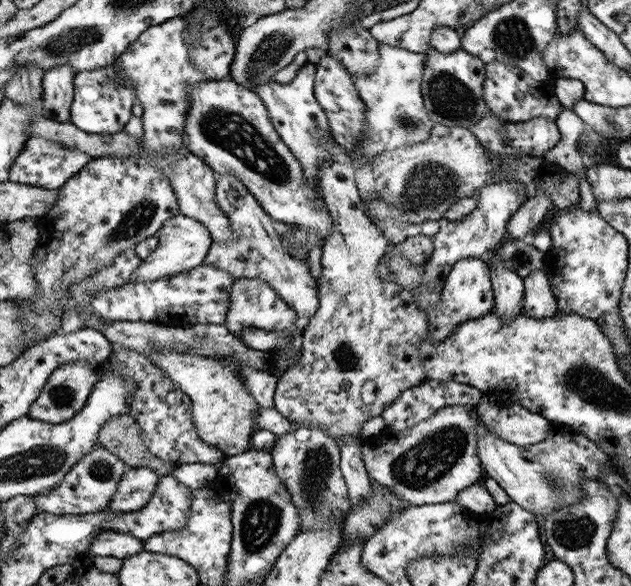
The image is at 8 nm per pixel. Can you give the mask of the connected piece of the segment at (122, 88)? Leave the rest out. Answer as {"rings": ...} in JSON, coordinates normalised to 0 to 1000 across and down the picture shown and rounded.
{"rings":[[[182,106],[146,121],[124,123],[117,135],[120,160],[111,188],[111,208],[124,220],[152,229],[184,227],[197,222],[206,201],[219,195],[214,152],[201,131],[185,121]]]}

